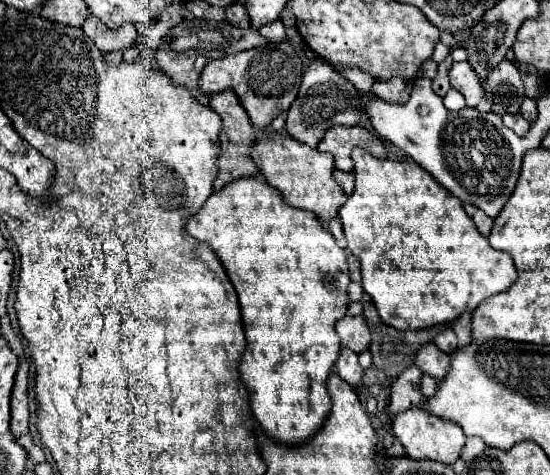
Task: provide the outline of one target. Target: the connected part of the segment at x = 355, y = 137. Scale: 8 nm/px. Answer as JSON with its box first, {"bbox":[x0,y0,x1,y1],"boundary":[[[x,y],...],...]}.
{"bbox":[319,125,389,171],"boundary":[[[335,125],[327,129],[323,141],[319,143],[319,151],[329,151],[335,157],[335,167],[341,171],[351,171],[351,149],[363,147],[375,157],[387,157],[389,149],[387,145],[369,129],[365,127],[347,127],[347,125]]]}

